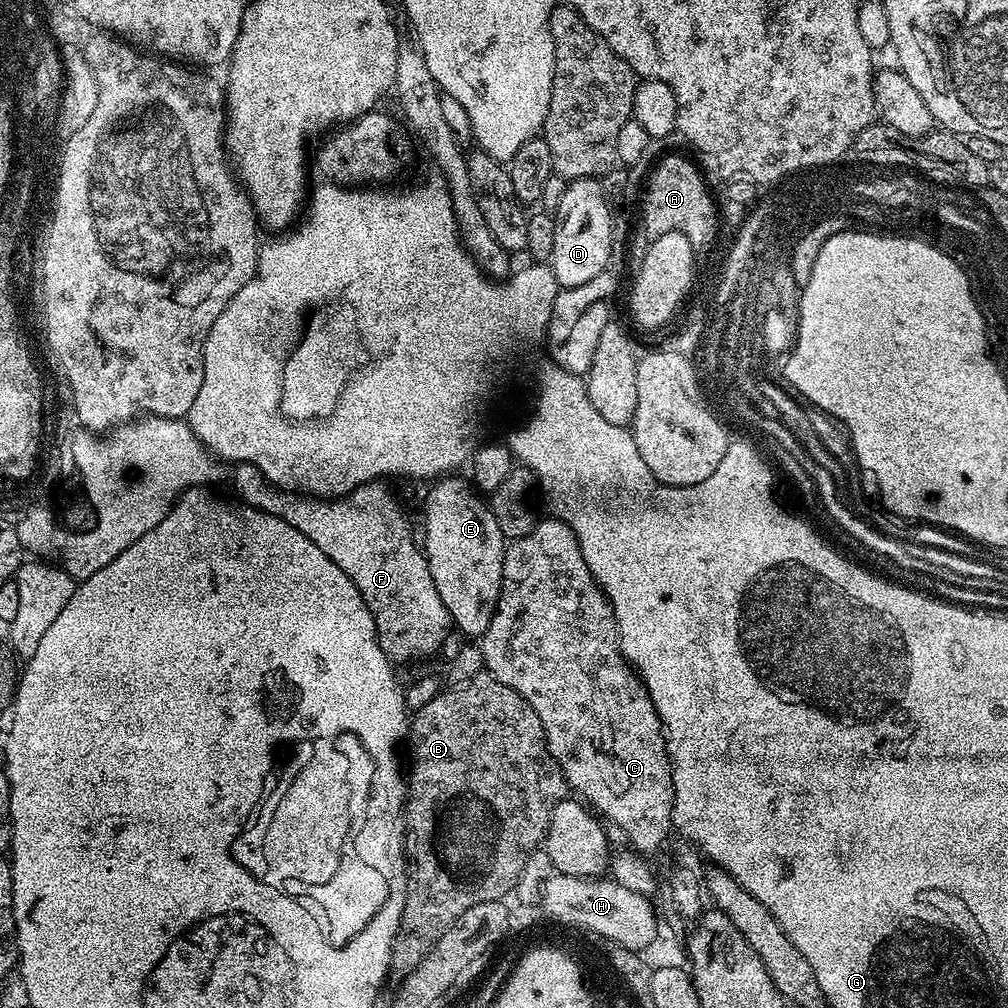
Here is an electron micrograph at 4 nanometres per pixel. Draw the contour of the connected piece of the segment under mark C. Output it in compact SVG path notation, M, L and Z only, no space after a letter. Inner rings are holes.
M555 518L541 519L534 530L526 534L526 538L518 538L505 547L500 597L490 618L490 626L479 637L478 649L484 659L487 675L498 678L502 686L510 686L510 690L515 692L520 688L520 668L526 668L528 674L524 678L528 680L528 686L532 686L534 692L542 692L526 694L526 702L534 706L534 714L544 716L544 706L560 706L560 710L556 710L552 728L556 732L556 738L564 740L566 748L550 750L550 754L564 771L569 789L601 817L609 816L616 820L617 826L628 835L629 842L638 851L654 851L667 838L668 832L673 831L672 761L668 759L664 724L656 713L648 687L640 681L635 668L620 652L620 636L616 632L614 610L598 581L590 574L586 558L582 558L580 543L574 530L570 530L570 526L566 526L564 521ZM510 578L530 578L522 580L522 584L526 586L518 588L524 590L520 594L522 600L518 600L522 618L520 632L514 624L516 600L512 614L510 596L512 592L516 592L516 586L510 588Z

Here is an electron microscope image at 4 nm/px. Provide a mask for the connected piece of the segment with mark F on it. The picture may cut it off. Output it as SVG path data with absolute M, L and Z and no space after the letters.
M252 464L235 465L232 480L240 491L239 499L251 508L260 508L272 516L282 518L282 522L290 522L294 530L306 534L354 586L358 586L358 594L366 602L370 614L374 618L376 627L376 640L386 654L386 658L393 665L401 666L407 660L416 660L419 656L432 656L444 644L448 636L448 628L453 627L450 614L438 595L438 586L434 586L434 578L430 578L430 566L425 558L421 545L412 537L408 529L408 520L400 509L398 501L392 497L392 492L387 488L387 483L373 482L355 488L347 496L339 498L321 498L309 496L298 492L290 492L286 488L278 488L268 483L264 475Z

